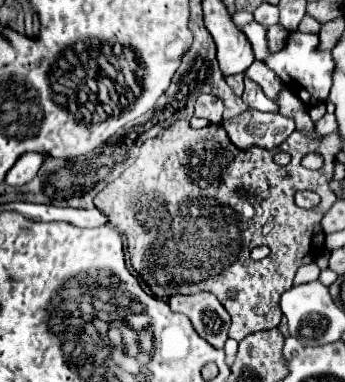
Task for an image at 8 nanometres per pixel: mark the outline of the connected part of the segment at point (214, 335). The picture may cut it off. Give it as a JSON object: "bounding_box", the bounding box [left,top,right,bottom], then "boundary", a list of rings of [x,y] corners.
{"bounding_box":[170,293,230,349],"boundary":[[[210,293],[196,295],[174,295],[170,297],[170,307],[174,313],[182,313],[190,319],[196,333],[206,339],[212,347],[222,349],[228,339],[230,315]]]}

